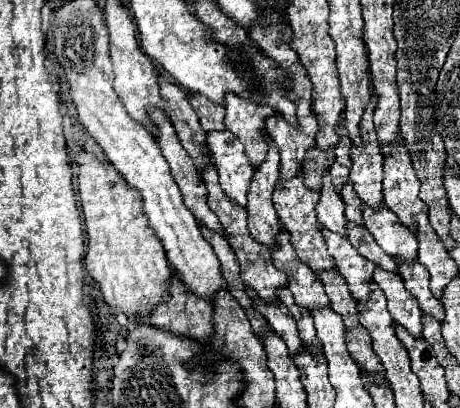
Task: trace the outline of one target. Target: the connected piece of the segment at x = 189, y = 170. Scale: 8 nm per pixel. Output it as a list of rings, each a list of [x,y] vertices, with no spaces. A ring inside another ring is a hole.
[[[149,110],[149,116],[153,116],[153,122],[155,122],[157,128],[159,128],[159,138],[157,138],[157,142],[159,142],[161,150],[163,150],[165,160],[169,162],[169,168],[171,168],[171,174],[173,174],[175,182],[179,184],[179,190],[181,190],[181,194],[183,194],[185,206],[195,214],[195,218],[197,218],[205,228],[209,228],[211,232],[217,232],[217,234],[225,236],[225,230],[221,228],[221,222],[217,220],[217,214],[211,212],[211,208],[207,206],[207,190],[205,190],[205,184],[203,184],[203,180],[199,178],[199,172],[197,172],[191,156],[189,156],[187,150],[181,146],[175,130],[173,130],[173,126],[171,126],[171,120],[169,120],[161,110]]]

